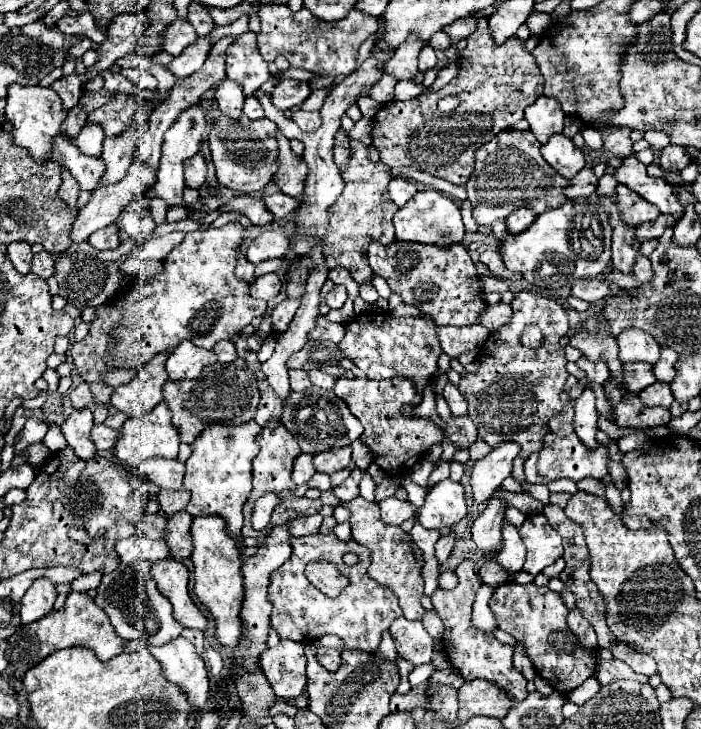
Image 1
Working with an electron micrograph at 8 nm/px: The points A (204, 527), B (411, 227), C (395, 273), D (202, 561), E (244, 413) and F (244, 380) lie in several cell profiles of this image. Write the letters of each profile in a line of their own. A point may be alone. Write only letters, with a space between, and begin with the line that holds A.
A D
B
C
E F

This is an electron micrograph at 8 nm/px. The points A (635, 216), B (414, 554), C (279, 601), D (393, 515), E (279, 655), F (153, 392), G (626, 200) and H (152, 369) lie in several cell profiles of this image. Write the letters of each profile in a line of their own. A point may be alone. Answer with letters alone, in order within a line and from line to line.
A G
B
C
D
E
F H

